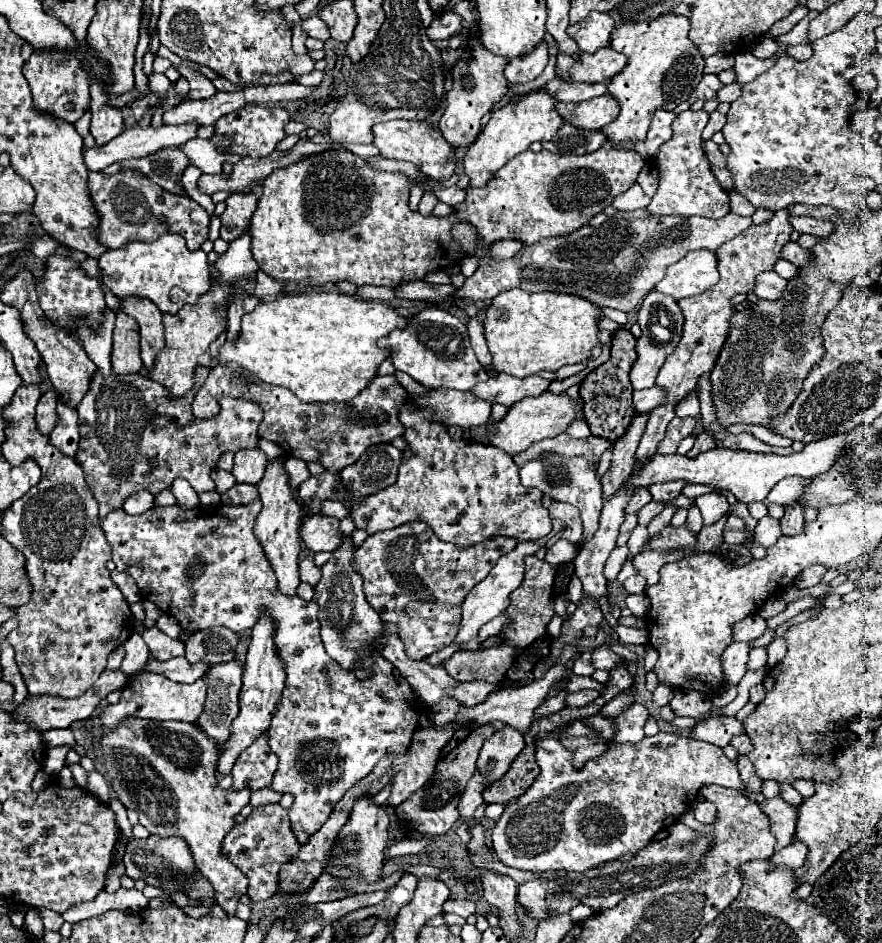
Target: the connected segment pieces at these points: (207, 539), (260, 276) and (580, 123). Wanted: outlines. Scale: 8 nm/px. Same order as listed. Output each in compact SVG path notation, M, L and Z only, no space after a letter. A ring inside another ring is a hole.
M253 500L241 506L229 504L213 504L213 506L197 506L185 510L181 506L165 506L151 508L145 514L129 516L123 510L111 510L103 520L103 530L107 542L113 548L113 562L119 572L125 572L135 578L139 586L139 594L143 600L149 600L161 608L163 614L175 616L181 624L179 640L185 642L189 634L197 630L205 630L211 626L225 626L233 632L243 632L252 628L261 617L267 614L275 624L275 646L277 654L285 662L285 690L281 696L281 704L269 726L269 746L279 756L279 766L273 776L271 788L279 794L293 794L295 804L289 810L291 830L297 836L299 844L307 844L309 836L313 836L331 816L335 804L345 796L345 792L365 778L373 766L391 752L397 760L395 778L391 780L393 792L389 798L391 806L399 806L415 794L435 772L435 764L439 760L441 748L451 740L453 726L445 726L443 730L435 730L429 722L429 708L415 700L409 682L401 676L399 670L385 658L377 658L377 674L369 680L357 680L353 672L343 670L321 644L319 622L317 622L317 602L305 602L297 596L283 596L277 590L277 578L261 550L253 534L253 522L261 512L261 500ZM195 560L203 562L203 570L199 576L193 576L189 570Z
M263 270L257 272L257 282L255 282L255 288L253 288L253 296L265 300L269 296L279 296L285 288L285 282L277 282L273 278L269 278Z
M609 94L605 96L597 96L593 100L585 100L585 102L557 102L555 110L561 114L561 118L577 128L585 128L585 130L601 130L603 126L607 126L609 122L613 122L613 118L617 118L619 106L617 100Z

